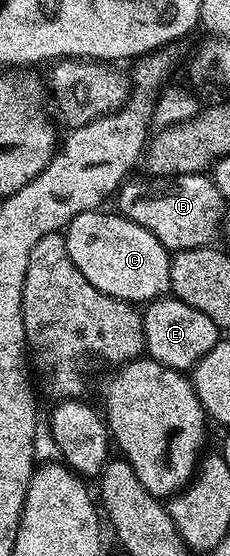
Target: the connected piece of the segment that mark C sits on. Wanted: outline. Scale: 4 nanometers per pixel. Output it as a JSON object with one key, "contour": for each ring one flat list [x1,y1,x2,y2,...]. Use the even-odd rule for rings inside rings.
{"contour":[[93,209,81,213,66,226,64,236,68,247,68,259,76,263,76,271,80,271,80,275,84,275,84,279,88,279,88,283,92,283,96,291,104,291,104,295,112,295,121,301,149,303,158,297,167,296,170,293,171,250,165,249,160,239,156,239,152,231,140,227,140,223,132,223,117,211,106,212]]}

